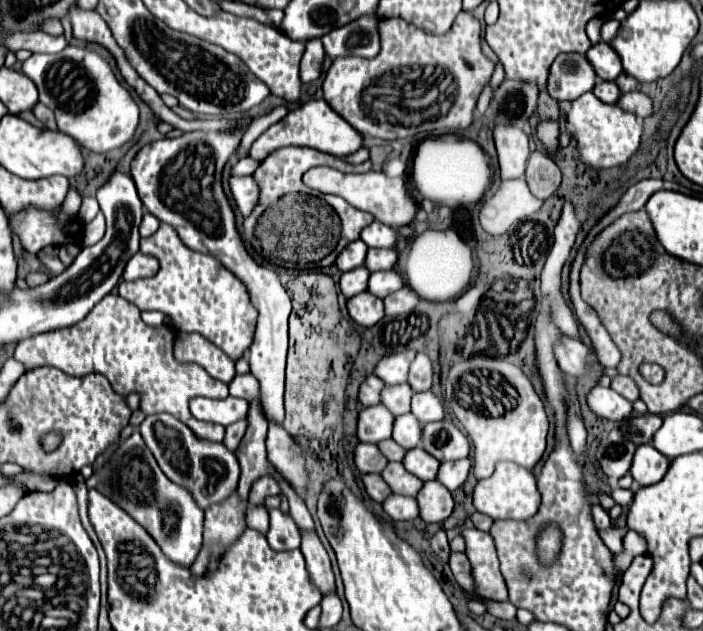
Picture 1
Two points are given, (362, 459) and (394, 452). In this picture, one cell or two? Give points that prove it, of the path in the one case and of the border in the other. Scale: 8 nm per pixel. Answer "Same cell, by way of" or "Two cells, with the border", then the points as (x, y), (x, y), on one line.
Two cells, with the border (377, 444), (379, 451), (381, 451), (381, 453), (387, 458), (388, 462)

